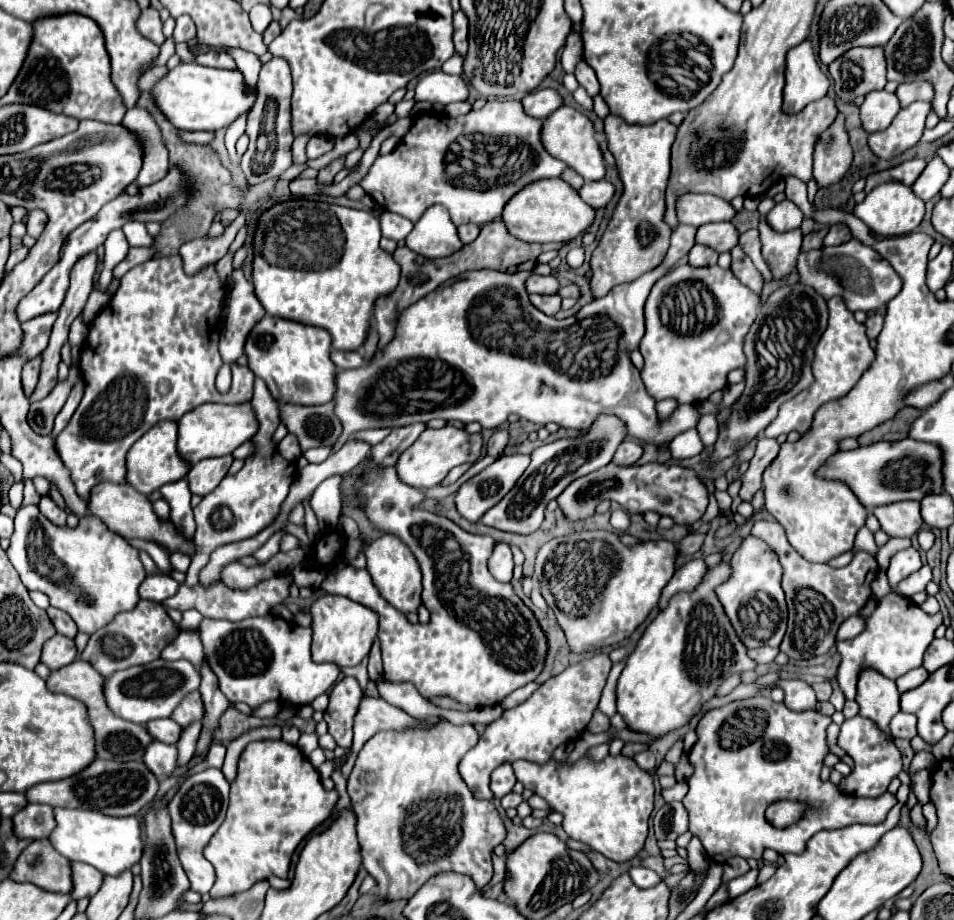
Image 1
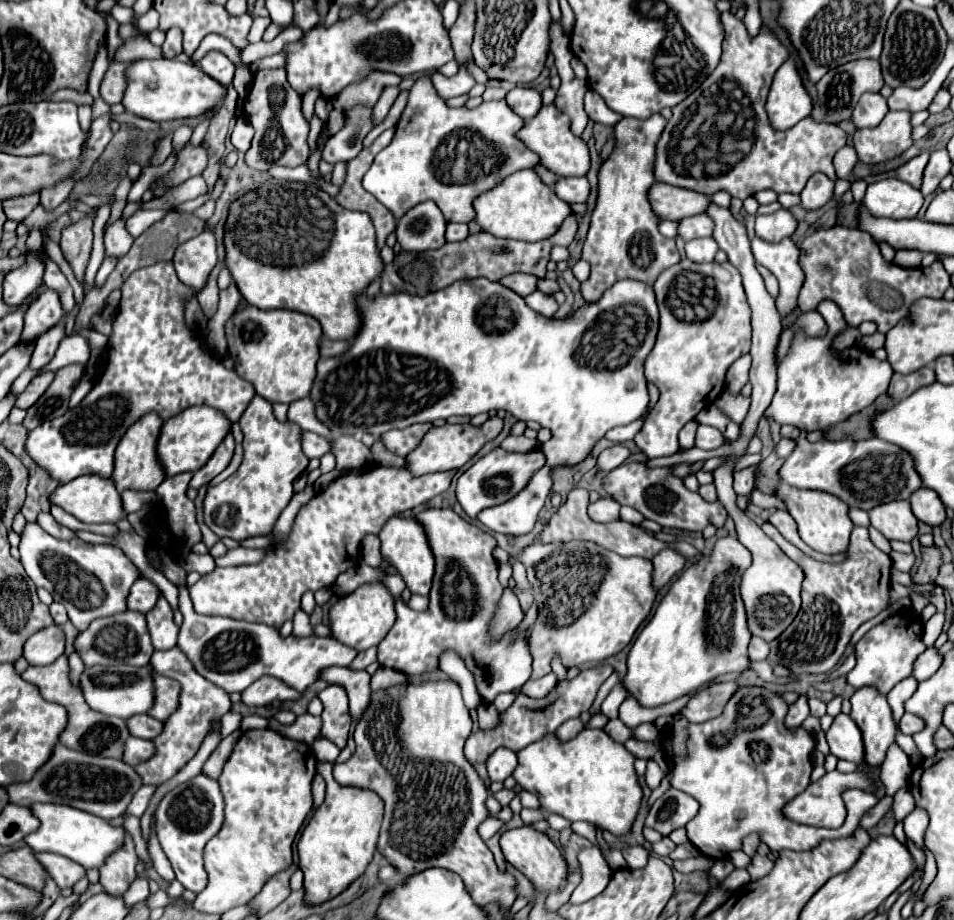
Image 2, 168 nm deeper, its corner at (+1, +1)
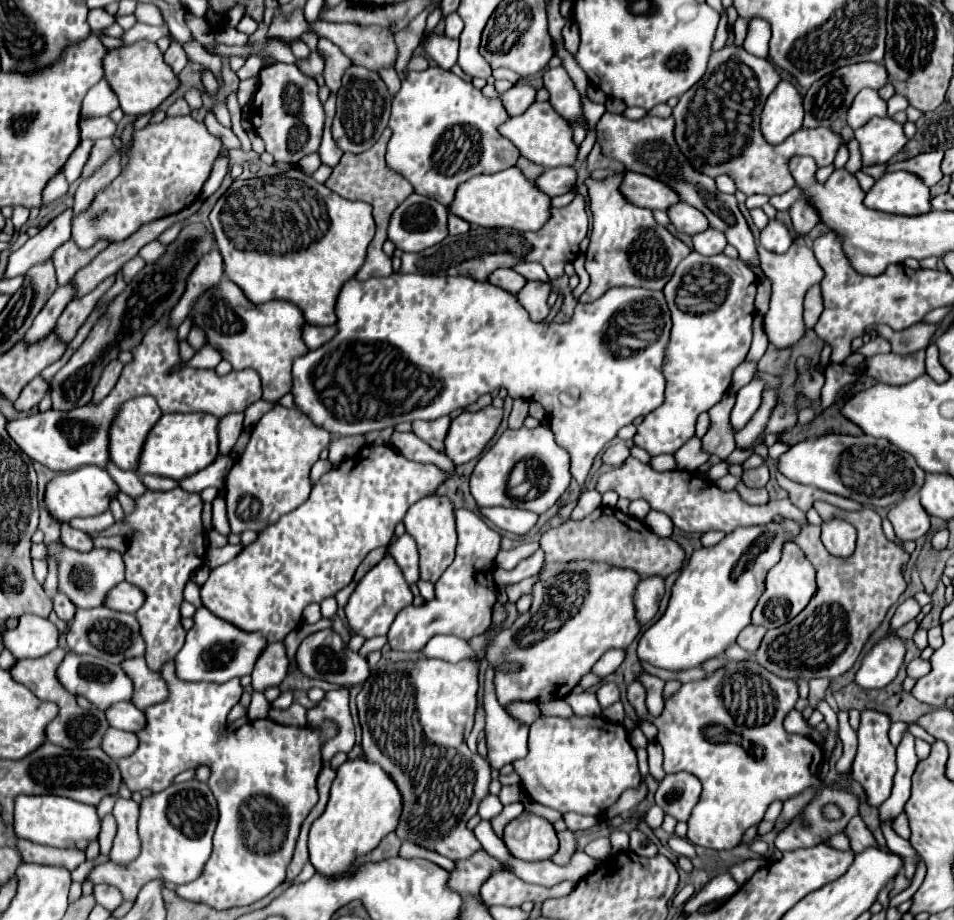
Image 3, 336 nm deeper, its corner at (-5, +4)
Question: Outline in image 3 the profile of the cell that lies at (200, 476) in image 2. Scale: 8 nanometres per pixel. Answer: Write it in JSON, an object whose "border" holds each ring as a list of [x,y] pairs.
{"border":[[[235,412],[231,416],[223,416],[219,420],[217,426],[217,434],[219,434],[219,452],[227,454],[231,452],[231,448],[235,446],[239,434],[243,428],[243,412]]]}

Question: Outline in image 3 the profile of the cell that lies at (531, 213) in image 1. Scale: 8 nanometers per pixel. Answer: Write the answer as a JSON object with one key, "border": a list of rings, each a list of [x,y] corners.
{"border":[[[517,166],[507,168],[495,174],[473,176],[463,182],[455,192],[455,202],[449,212],[463,218],[469,224],[485,226],[485,228],[515,228],[515,230],[539,230],[549,220],[551,198],[537,190],[533,182],[529,182]]]}

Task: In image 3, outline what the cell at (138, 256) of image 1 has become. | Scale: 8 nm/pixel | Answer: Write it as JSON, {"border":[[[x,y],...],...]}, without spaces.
{"border":[[[109,276],[107,280],[103,280],[103,284],[99,284],[87,296],[81,296],[79,300],[71,300],[71,304],[67,304],[67,308],[63,310],[63,314],[59,316],[57,326],[55,326],[55,332],[59,334],[61,340],[65,340],[65,342],[73,340],[77,330],[83,326],[87,316],[93,312],[97,300],[113,286],[113,282],[115,282],[115,276]]]}

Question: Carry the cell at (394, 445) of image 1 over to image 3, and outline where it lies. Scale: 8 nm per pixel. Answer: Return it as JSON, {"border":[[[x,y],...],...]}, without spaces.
{"border":[[[441,416],[439,420],[415,420],[413,422],[413,432],[427,442],[431,448],[435,450],[443,450],[443,440],[447,436],[451,418],[449,416]]]}

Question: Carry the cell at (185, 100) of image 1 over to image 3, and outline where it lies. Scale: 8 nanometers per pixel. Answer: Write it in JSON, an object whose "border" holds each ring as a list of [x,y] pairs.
{"border":[[[137,40],[133,44],[123,44],[119,48],[107,50],[103,56],[103,76],[111,90],[119,98],[119,106],[125,114],[141,116],[157,110],[157,106],[179,86],[173,70],[163,62],[163,54],[155,42]]]}

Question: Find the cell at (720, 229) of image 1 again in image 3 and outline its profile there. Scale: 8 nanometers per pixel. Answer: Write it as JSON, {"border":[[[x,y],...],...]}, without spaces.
{"border":[[[685,202],[673,204],[673,208],[667,210],[667,216],[669,216],[669,220],[671,220],[671,224],[675,226],[677,232],[685,232],[689,236],[699,234],[699,232],[707,230],[707,226],[709,226],[703,212],[699,212],[697,208],[691,208]]]}

